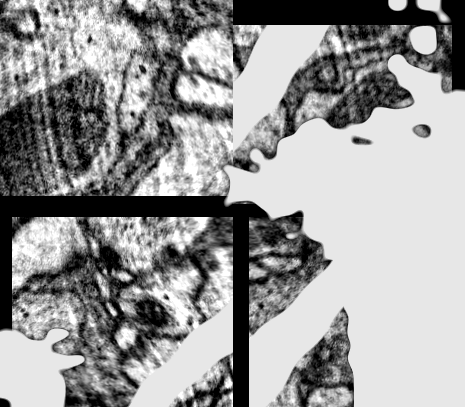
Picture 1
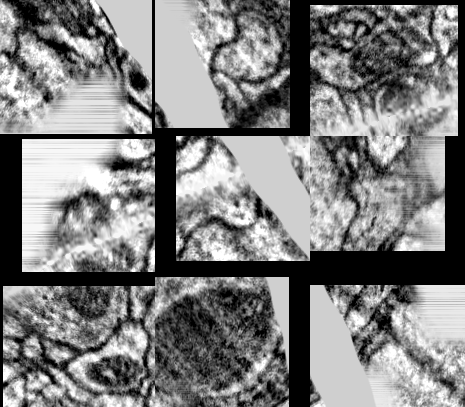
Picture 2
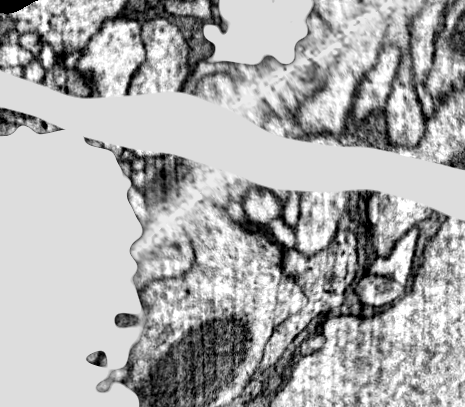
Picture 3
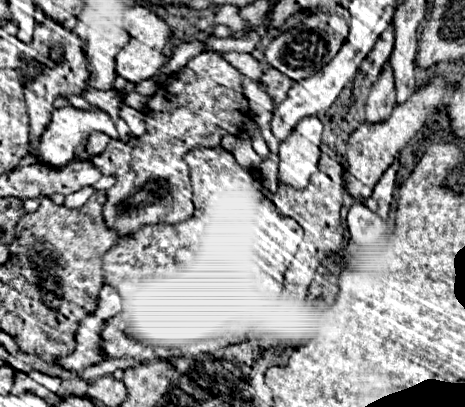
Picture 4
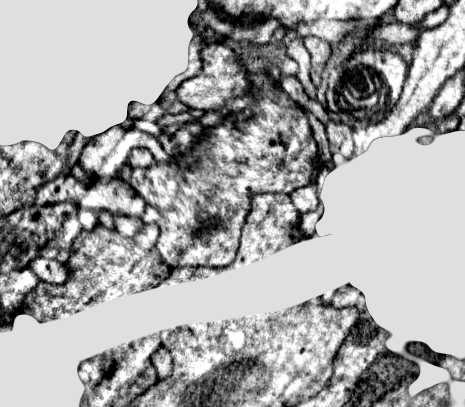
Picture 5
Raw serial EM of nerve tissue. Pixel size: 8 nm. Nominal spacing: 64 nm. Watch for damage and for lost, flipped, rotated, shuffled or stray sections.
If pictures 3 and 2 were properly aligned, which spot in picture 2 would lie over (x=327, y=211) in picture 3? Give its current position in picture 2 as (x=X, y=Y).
(x=389, y=146)

